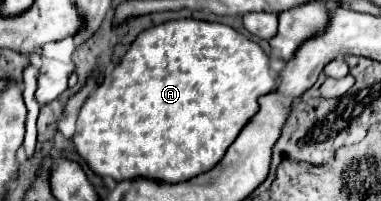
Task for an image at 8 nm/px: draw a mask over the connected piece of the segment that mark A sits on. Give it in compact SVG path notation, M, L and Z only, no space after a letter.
M191 18L163 22L159 26L153 26L153 28L145 30L145 32L141 32L135 38L135 42L131 44L129 52L121 58L121 62L117 64L117 68L113 70L113 74L107 76L107 78L103 78L103 82L97 86L97 90L83 102L81 112L77 116L77 132L73 136L73 144L75 144L77 154L101 178L103 176L109 176L109 178L113 178L117 182L121 182L121 180L133 180L133 178L151 178L151 180L159 180L159 182L167 182L167 184L187 182L189 178L195 178L199 174L203 174L203 172L209 172L213 166L217 166L221 162L225 150L239 136L239 132L247 124L247 120L257 112L257 98L263 96L263 94L267 94L269 90L273 90L275 84L277 84L277 78L269 70L267 56L261 50L261 46L255 44L255 42L251 42L249 38L245 38L243 34L239 34L237 30L233 30L231 26L217 24L217 22L203 22L203 20Z

